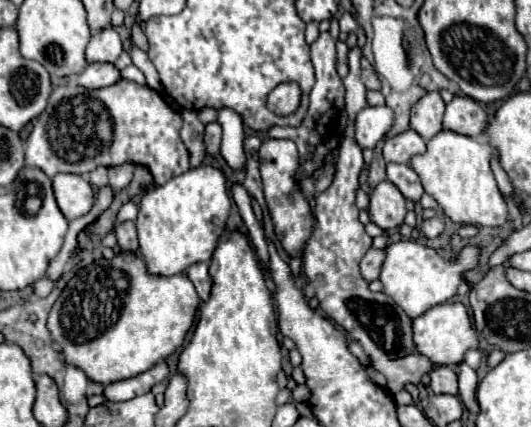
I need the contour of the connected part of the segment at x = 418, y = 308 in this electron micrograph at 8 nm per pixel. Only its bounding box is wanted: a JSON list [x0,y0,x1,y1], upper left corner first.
[380,239,482,319]

